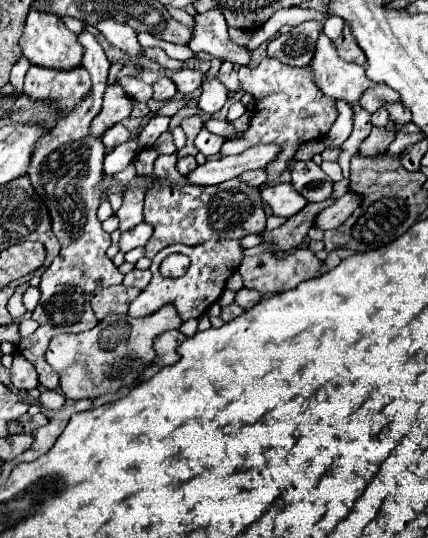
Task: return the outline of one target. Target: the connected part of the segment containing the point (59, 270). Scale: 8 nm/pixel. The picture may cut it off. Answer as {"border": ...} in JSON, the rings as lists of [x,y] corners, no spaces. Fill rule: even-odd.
{"border":[[[81,30],[77,34],[77,40],[79,44],[83,44],[83,66],[89,70],[93,80],[91,92],[87,92],[83,102],[79,102],[79,108],[75,108],[71,116],[59,118],[57,126],[45,138],[39,140],[29,166],[31,184],[49,208],[53,232],[61,244],[61,252],[41,276],[41,284],[39,284],[41,300],[33,310],[33,320],[39,322],[39,328],[31,336],[21,340],[19,352],[35,366],[39,374],[39,382],[49,390],[55,390],[59,386],[57,372],[49,368],[49,364],[45,362],[45,350],[51,338],[63,332],[91,330],[97,324],[95,312],[91,312],[91,302],[89,302],[93,290],[101,286],[115,286],[115,284],[121,284],[123,280],[123,274],[107,256],[107,248],[111,246],[111,236],[103,230],[101,222],[97,220],[97,208],[99,208],[97,184],[103,174],[105,146],[101,144],[99,138],[93,138],[89,134],[89,124],[101,110],[101,100],[107,88],[107,72],[111,62],[107,60],[103,48],[99,46],[97,38],[91,32]]]}

